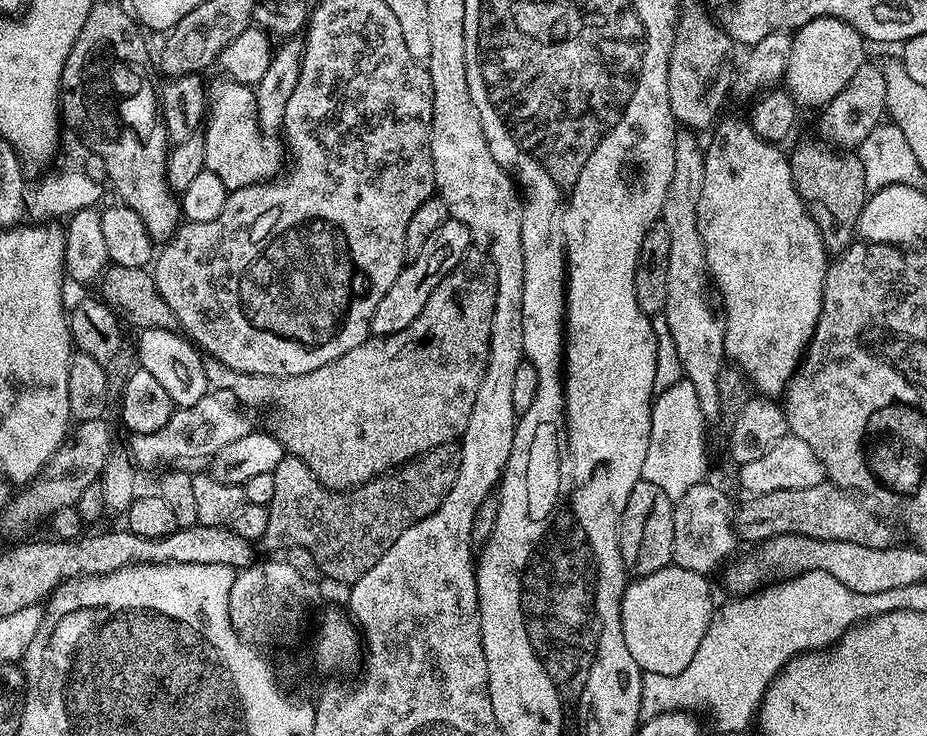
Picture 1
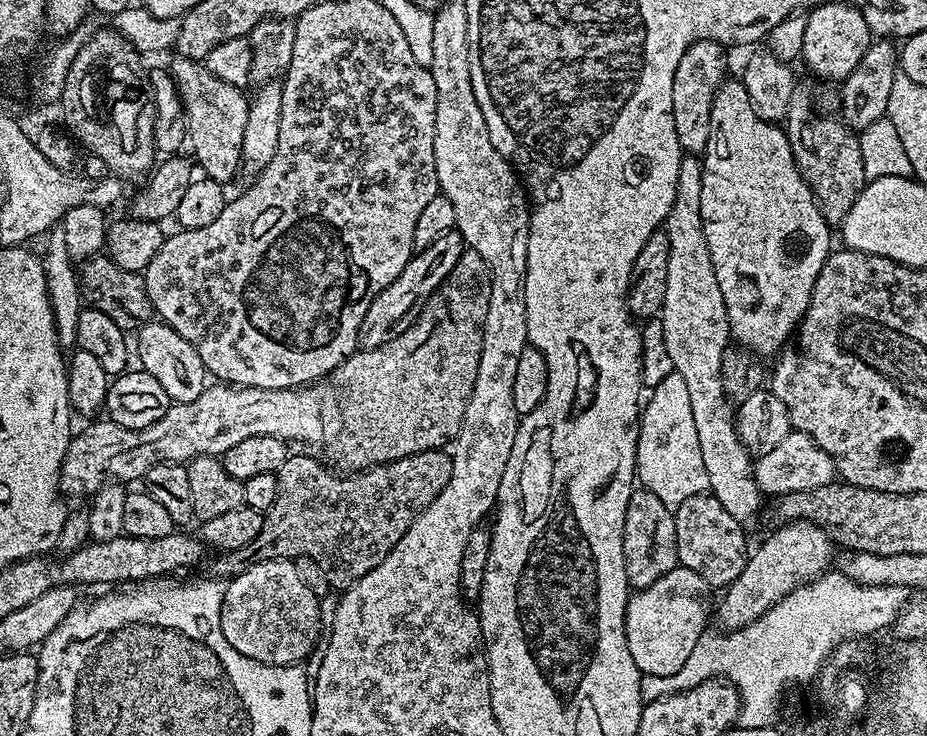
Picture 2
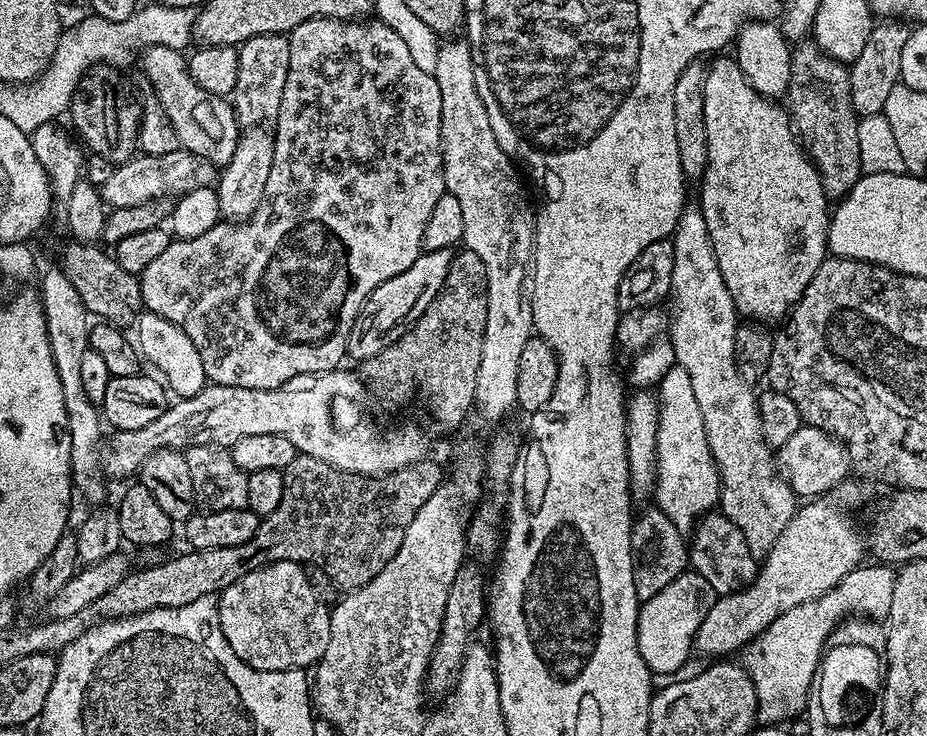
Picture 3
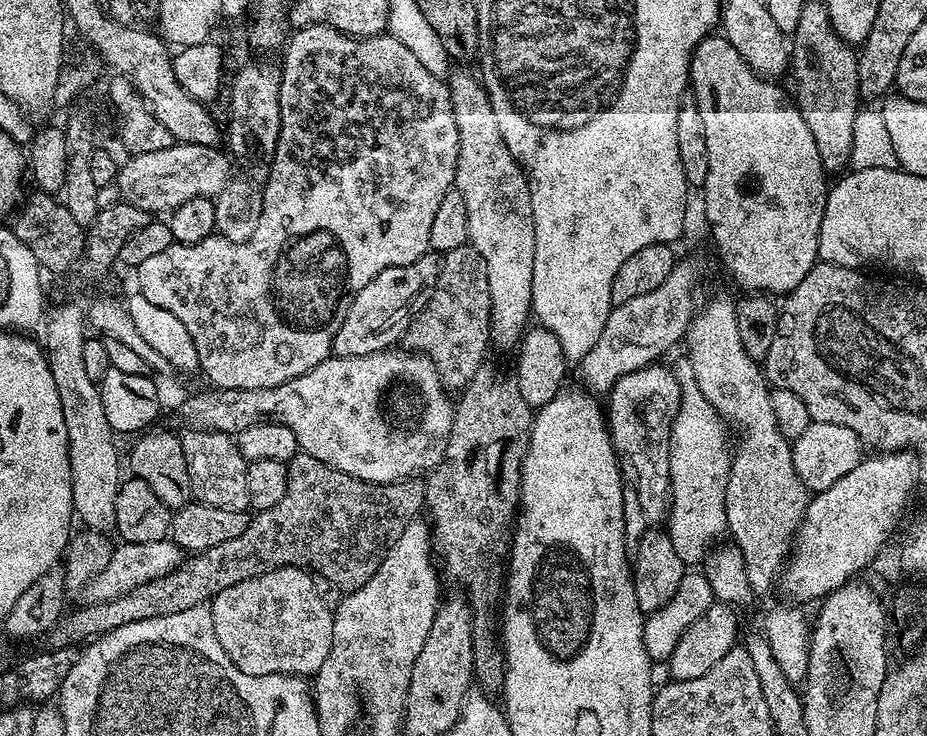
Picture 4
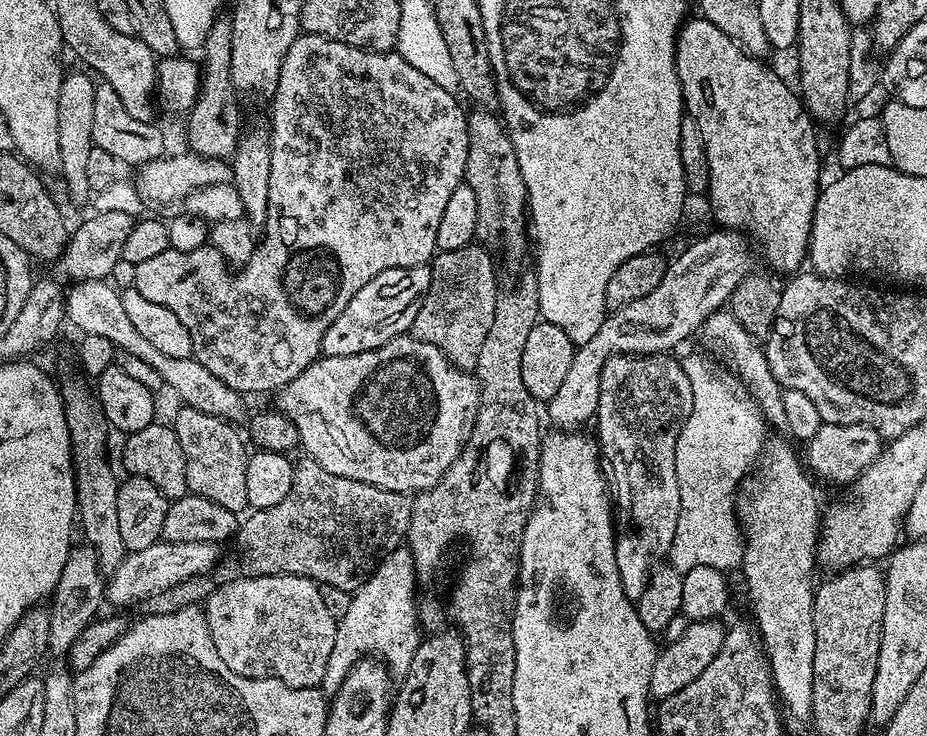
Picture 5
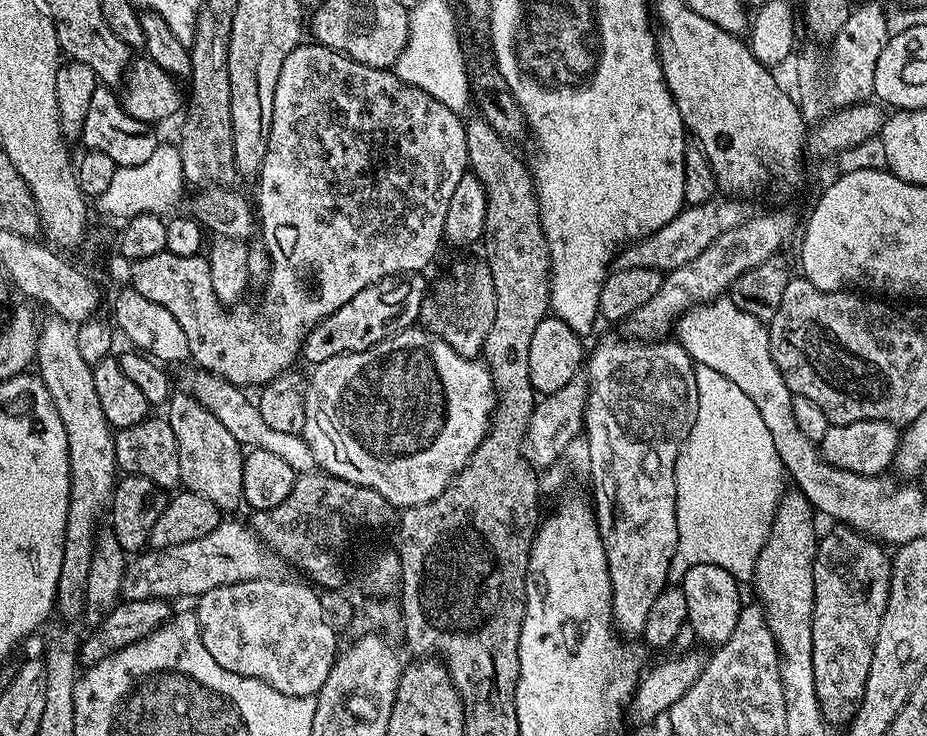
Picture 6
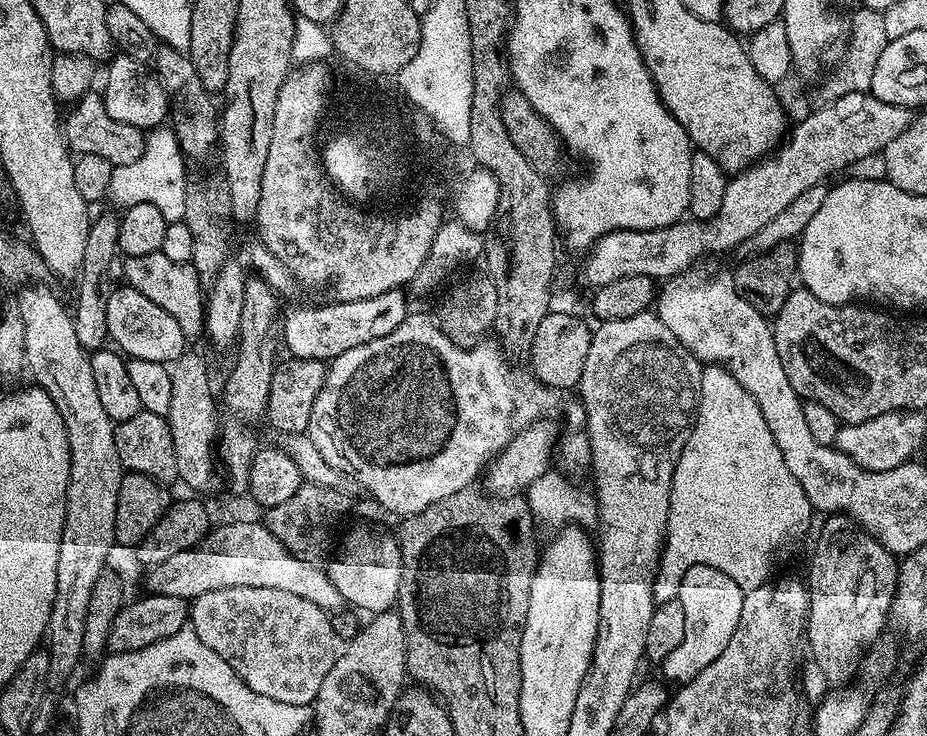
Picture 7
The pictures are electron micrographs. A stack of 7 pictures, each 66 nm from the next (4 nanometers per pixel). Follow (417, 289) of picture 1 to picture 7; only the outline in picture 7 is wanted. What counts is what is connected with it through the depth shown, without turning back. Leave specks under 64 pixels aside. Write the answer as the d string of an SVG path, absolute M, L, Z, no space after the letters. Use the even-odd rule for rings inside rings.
M391 288L386 294L374 294L374 298L361 300L336 300L332 304L320 304L317 308L292 308L282 316L282 344L288 347L287 355L298 360L322 360L331 362L346 350L354 350L354 346L366 346L366 342L374 342L374 338L386 338L386 334L394 334L398 326L410 315L408 296L404 288Z

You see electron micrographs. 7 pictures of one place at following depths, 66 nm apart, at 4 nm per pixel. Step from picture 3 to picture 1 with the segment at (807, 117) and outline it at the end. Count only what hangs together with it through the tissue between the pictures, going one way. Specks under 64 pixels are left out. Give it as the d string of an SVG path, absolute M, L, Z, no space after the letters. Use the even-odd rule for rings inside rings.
M804 140L790 152L792 177L798 194L808 207L810 218L814 218L822 234L825 250L829 254L839 254L857 239L856 223L870 191L863 174L862 162L855 151L841 150L816 140Z

